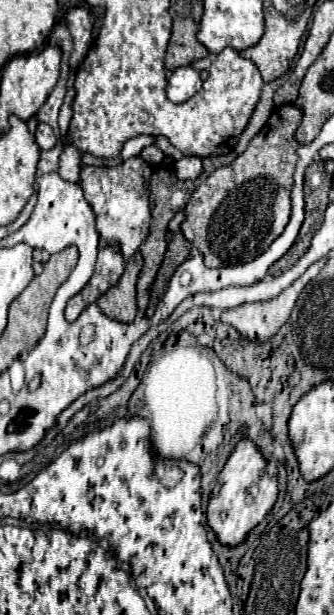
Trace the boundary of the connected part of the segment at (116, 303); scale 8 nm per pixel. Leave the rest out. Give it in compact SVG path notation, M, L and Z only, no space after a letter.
M137 251L133 257L127 259L125 273L117 281L117 285L113 285L107 293L103 293L97 299L97 307L109 319L115 319L115 321L121 321L121 323L133 323L135 313L137 313L135 283L137 283L137 277L139 277L141 267L143 267L143 257Z

